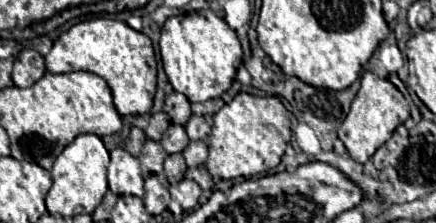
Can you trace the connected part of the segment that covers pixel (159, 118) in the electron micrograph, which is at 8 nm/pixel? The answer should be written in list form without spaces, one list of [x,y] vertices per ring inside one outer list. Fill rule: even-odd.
[[[165,112],[151,114],[151,118],[149,118],[149,126],[145,128],[147,138],[151,138],[151,140],[161,140],[161,136],[163,136],[163,132],[167,130],[169,124],[171,124],[171,120],[169,120],[169,116],[167,116]]]

